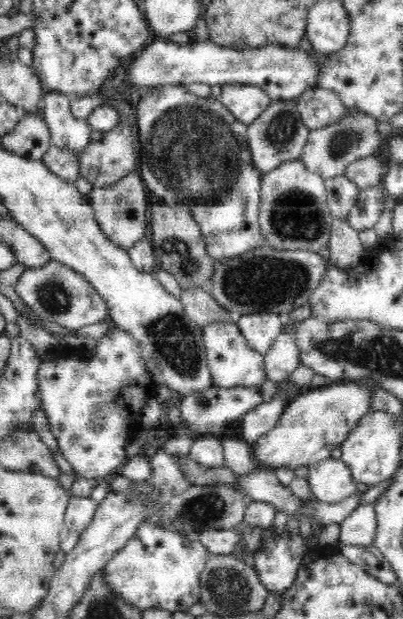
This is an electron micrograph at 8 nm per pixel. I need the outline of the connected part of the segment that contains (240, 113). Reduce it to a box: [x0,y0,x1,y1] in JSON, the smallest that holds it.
[218,83,273,125]

